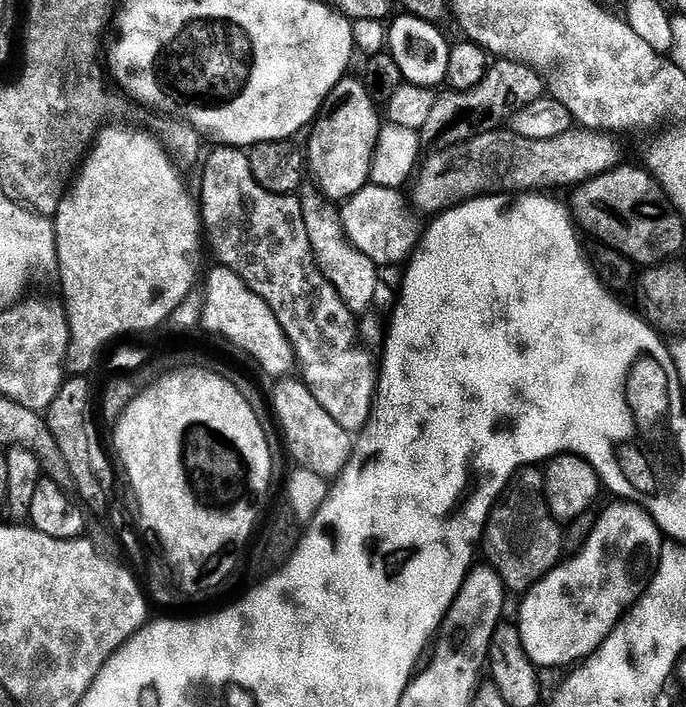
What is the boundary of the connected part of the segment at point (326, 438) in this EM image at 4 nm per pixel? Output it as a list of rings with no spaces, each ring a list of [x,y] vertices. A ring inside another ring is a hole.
[[[288,378],[275,385],[272,412],[280,423],[280,432],[288,443],[288,452],[305,468],[305,473],[324,482],[335,481],[344,472],[352,456],[353,437],[348,435],[313,399],[299,379]]]

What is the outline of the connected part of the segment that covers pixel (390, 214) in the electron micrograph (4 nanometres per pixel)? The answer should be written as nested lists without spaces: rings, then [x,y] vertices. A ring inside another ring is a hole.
[[[369,186],[358,190],[358,194],[354,194],[343,205],[342,217],[344,235],[351,245],[362,256],[372,259],[377,266],[403,265],[416,251],[422,239],[421,217],[412,207],[409,197],[394,188]]]

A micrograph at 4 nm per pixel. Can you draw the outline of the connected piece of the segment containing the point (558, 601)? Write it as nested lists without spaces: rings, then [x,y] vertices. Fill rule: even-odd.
[[[612,502],[596,520],[584,549],[569,564],[560,562],[547,576],[527,589],[520,604],[520,641],[529,660],[537,669],[564,668],[579,665],[606,642],[620,619],[633,608],[650,579],[654,553],[661,547],[662,533],[652,517],[636,502]]]

